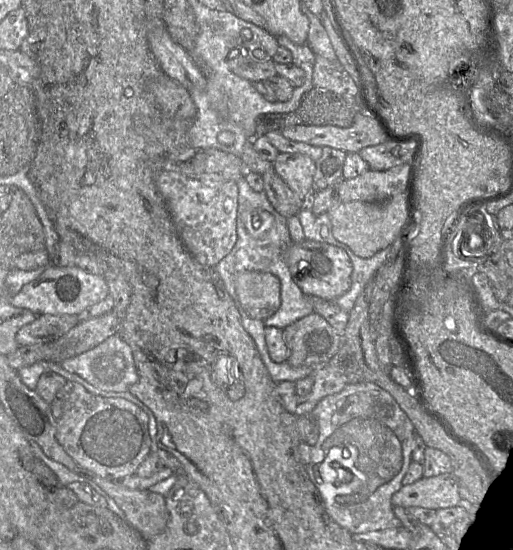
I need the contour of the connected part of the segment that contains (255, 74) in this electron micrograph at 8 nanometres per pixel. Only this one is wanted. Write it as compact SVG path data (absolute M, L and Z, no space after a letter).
M235 48L229 53L229 67L238 76L251 82L266 81L277 75L275 62L259 60L246 48Z

